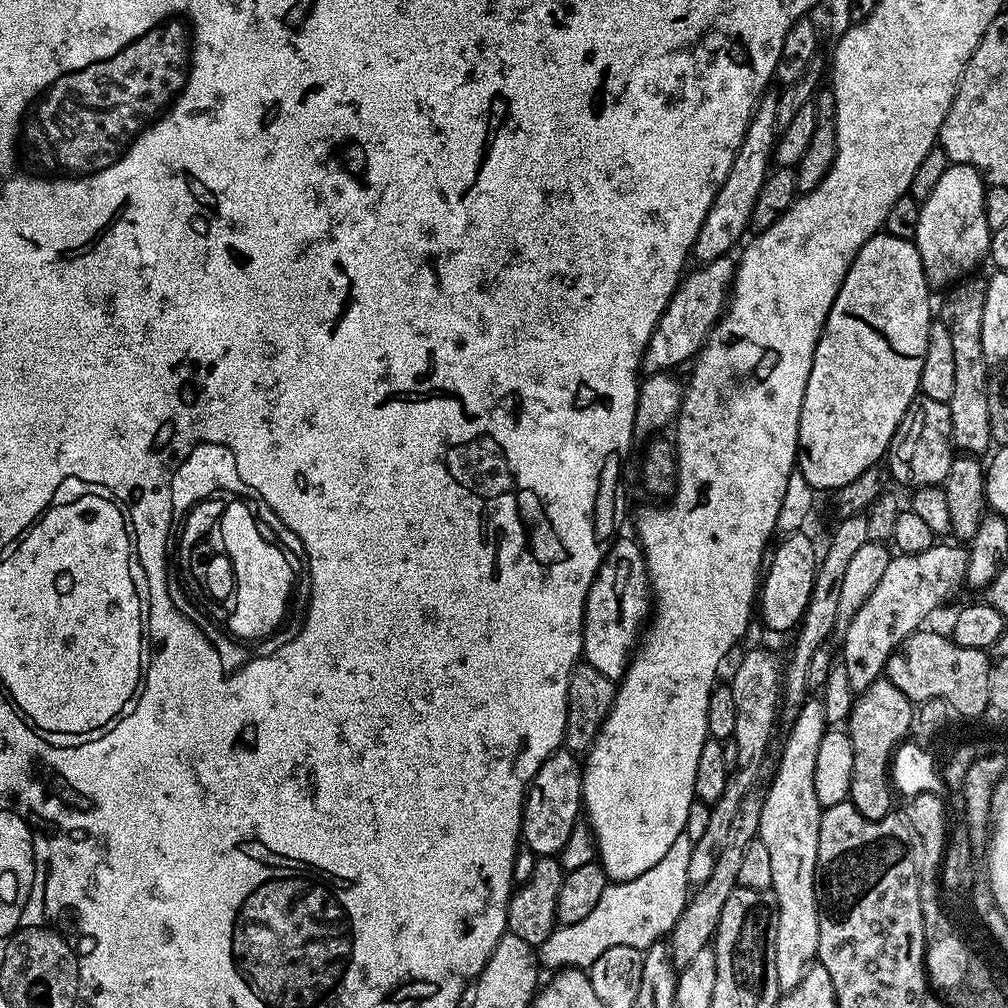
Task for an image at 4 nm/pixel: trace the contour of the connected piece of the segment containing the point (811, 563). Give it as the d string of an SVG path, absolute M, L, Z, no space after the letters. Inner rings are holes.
M801 530L783 537L784 540L776 548L776 553L771 553L766 564L766 571L762 576L762 583L758 588L758 616L764 619L764 624L772 632L788 632L799 625L804 616L806 606L810 602L810 594L814 590L814 578L816 577L816 566L818 563L818 548L816 544L807 536L807 531Z

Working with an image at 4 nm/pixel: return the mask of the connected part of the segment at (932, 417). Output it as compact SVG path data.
M917 394L910 402L886 453L886 465L893 478L905 484L908 490L934 488L943 485L950 474L953 459L954 445L947 404Z

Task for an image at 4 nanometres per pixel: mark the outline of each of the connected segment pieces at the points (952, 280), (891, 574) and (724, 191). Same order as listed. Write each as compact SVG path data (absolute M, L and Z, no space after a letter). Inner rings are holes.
M949 163L934 190L922 201L914 243L922 258L929 289L947 289L967 277L971 273L968 271L988 256L993 231L986 222L985 191L986 181L978 169Z
M933 542L930 550L922 550L922 554L896 554L891 557L886 566L886 574L878 578L878 586L874 592L862 602L862 606L852 619L848 621L844 632L844 656L842 663L846 666L846 674L850 678L853 693L859 694L866 690L874 681L885 675L890 654L910 635L921 627L920 624L947 596L952 595L959 584L965 583L964 575L968 569L967 547L959 543Z
M765 94L761 96L756 111L752 113L752 121L748 123L744 141L734 158L734 166L730 170L726 182L722 182L722 186L716 190L714 202L706 214L706 222L702 222L702 230L696 239L694 256L695 259L700 259L700 262L711 262L720 256L729 255L733 251L731 248L739 242L740 235L746 230L749 231L754 202L758 202L758 190L762 190L764 180L767 178L770 165L774 160L778 135L776 102L775 95Z

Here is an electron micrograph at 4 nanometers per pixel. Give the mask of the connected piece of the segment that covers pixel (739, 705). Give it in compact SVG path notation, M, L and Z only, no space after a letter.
M756 648L748 652L740 660L736 673L730 679L730 687L734 694L734 710L736 721L734 722L734 739L736 741L736 766L731 769L726 790L722 790L722 798L711 805L709 814L710 822L703 831L702 838L692 845L690 854L690 870L688 871L688 883L692 886L705 884L714 874L714 864L718 862L718 854L727 846L726 837L730 831L730 825L734 814L738 814L738 805L742 798L757 783L756 775L764 764L764 755L768 752L768 743L772 740L772 727L778 720L778 709L782 704L782 672L776 668L776 660L768 652Z

